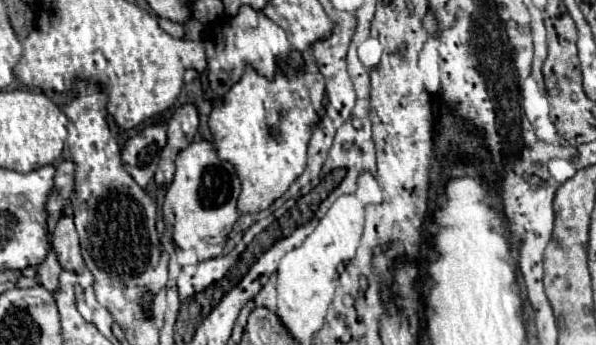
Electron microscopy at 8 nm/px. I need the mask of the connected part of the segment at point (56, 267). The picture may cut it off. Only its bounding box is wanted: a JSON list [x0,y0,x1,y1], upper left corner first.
[36,240,62,291]

